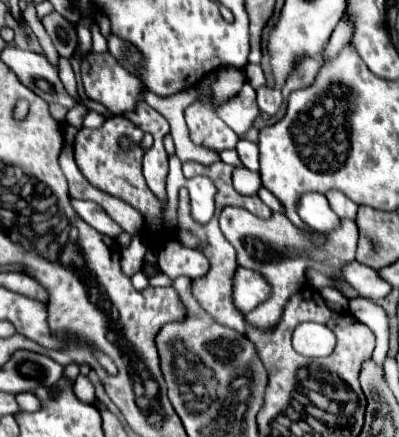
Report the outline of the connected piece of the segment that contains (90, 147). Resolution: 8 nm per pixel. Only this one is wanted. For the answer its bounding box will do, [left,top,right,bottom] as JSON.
[75,117,173,251]

